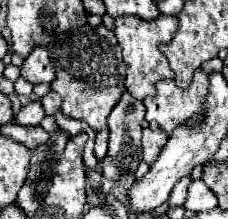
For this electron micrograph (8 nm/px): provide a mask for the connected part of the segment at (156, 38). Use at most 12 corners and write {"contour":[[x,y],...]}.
{"contour":[[133,16],[115,20],[133,98],[173,78],[159,44],[171,42],[179,20]]}

